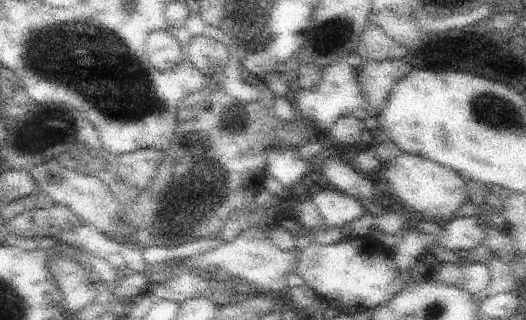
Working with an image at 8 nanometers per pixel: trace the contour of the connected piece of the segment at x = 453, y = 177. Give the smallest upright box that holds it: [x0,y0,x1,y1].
[379,153,470,221]

